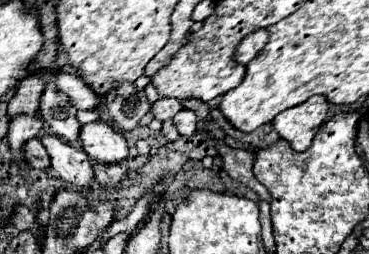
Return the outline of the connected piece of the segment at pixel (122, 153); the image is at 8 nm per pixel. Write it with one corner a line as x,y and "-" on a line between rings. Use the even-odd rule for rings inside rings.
91,122
83,126
79,140
89,158
101,164
119,164
129,156
123,134
119,134
105,122

